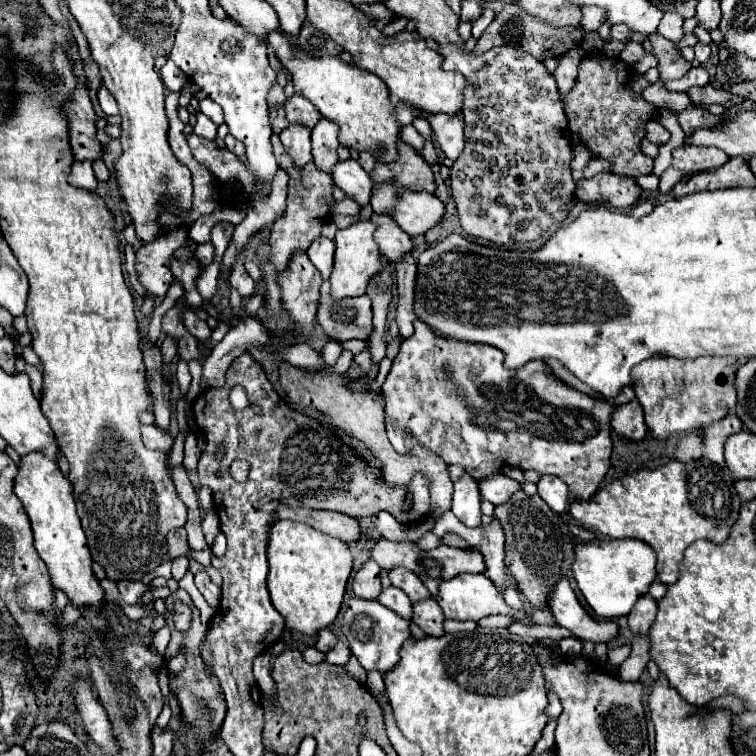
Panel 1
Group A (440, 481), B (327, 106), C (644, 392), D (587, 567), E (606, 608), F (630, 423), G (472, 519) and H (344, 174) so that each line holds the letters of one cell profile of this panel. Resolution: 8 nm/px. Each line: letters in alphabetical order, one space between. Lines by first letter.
A
B
C
D E
F
G
H

